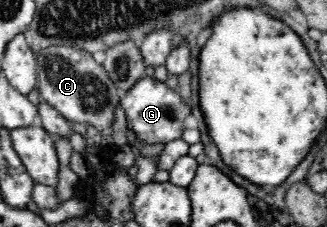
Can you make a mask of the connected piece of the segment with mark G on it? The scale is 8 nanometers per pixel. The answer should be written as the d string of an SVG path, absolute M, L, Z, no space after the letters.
M148 77L140 79L131 89L123 92L121 106L126 114L127 129L134 133L140 143L148 145L165 144L180 138L185 130L183 121L191 113L190 106L182 101L178 92Z

